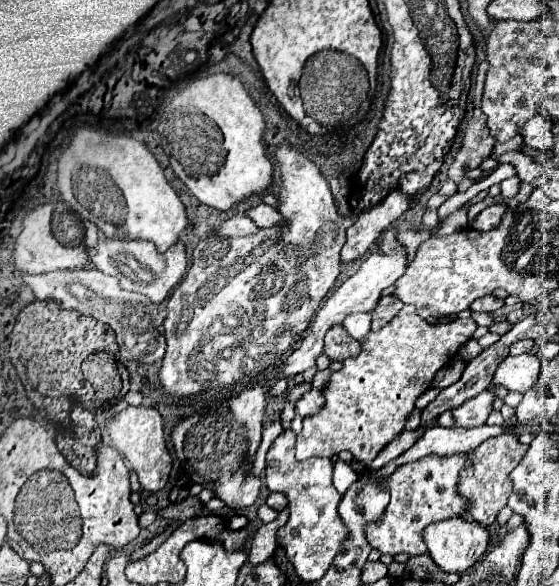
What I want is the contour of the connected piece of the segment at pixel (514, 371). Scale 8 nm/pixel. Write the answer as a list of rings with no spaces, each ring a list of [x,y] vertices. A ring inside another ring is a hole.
[[[524,353],[524,355],[516,355],[516,357],[506,357],[496,373],[492,383],[494,385],[502,385],[508,391],[518,391],[518,393],[526,393],[538,377],[540,371],[540,357],[534,353]]]

